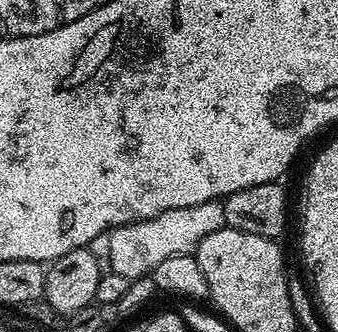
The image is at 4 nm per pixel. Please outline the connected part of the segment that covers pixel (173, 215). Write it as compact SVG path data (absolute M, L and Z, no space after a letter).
M210 200L201 206L181 206L181 210L158 212L153 218L111 229L107 240L107 260L110 271L121 274L126 280L142 280L150 277L165 258L186 256L209 234L224 227L223 205Z

